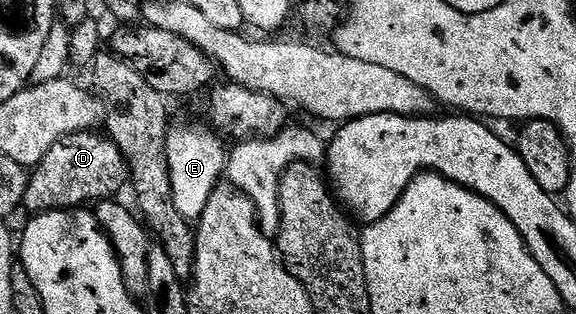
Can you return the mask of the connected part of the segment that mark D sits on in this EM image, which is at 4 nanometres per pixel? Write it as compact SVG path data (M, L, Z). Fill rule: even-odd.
M96 131L71 133L62 139L58 139L58 143L54 143L54 147L50 147L50 151L46 151L43 159L31 170L24 187L23 208L25 210L29 209L29 214L32 215L50 213L61 203L65 209L78 209L87 206L89 204L87 201L99 203L115 198L117 196L116 192L123 185L125 188L129 181L128 160L121 155L120 149L112 142L111 137L107 135L99 137Z

